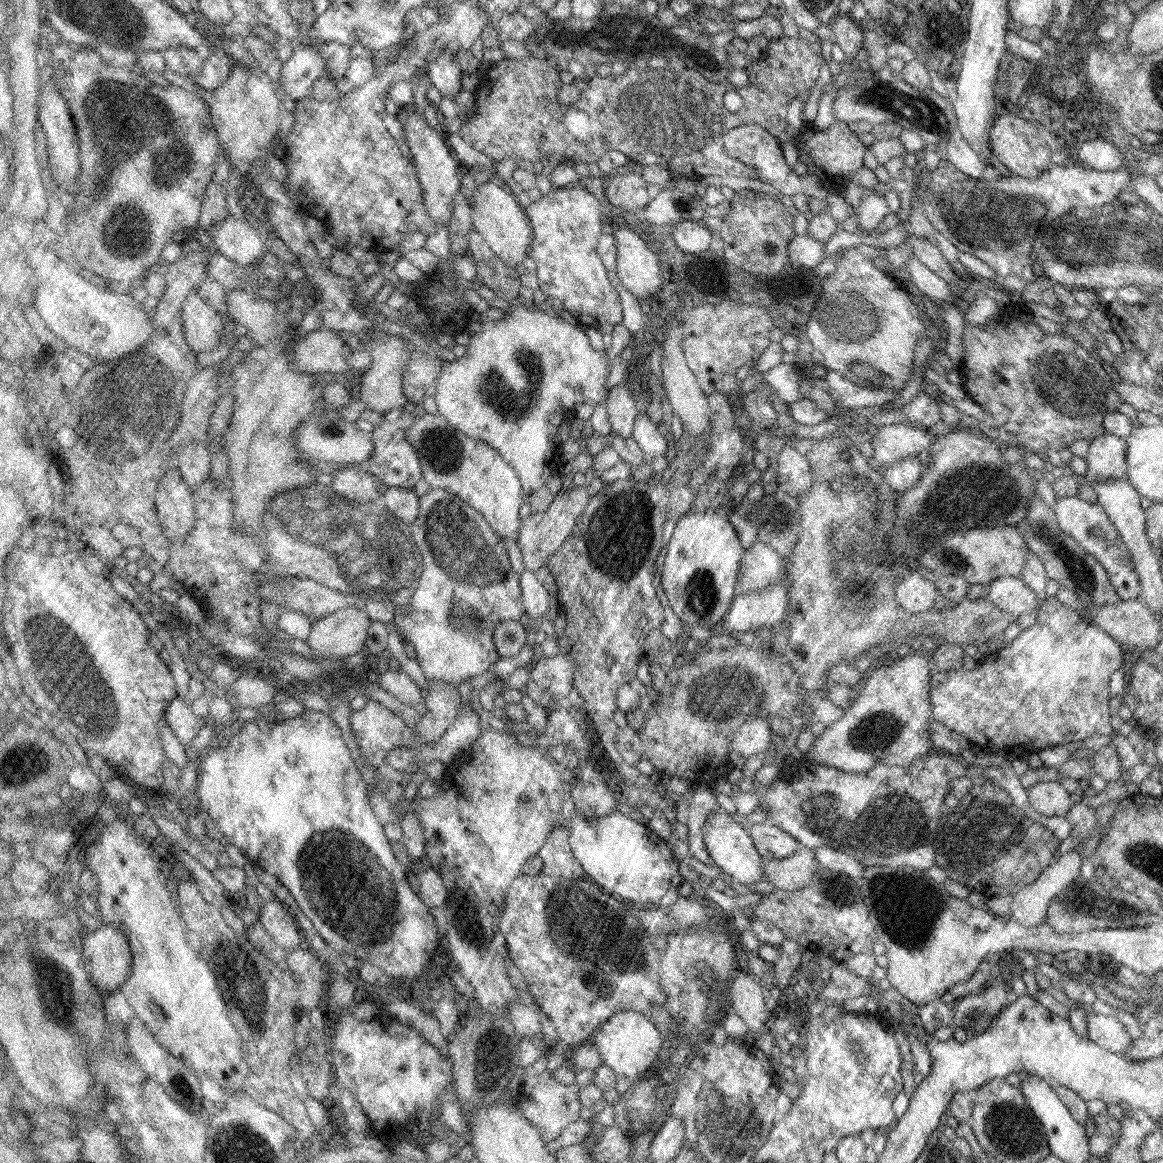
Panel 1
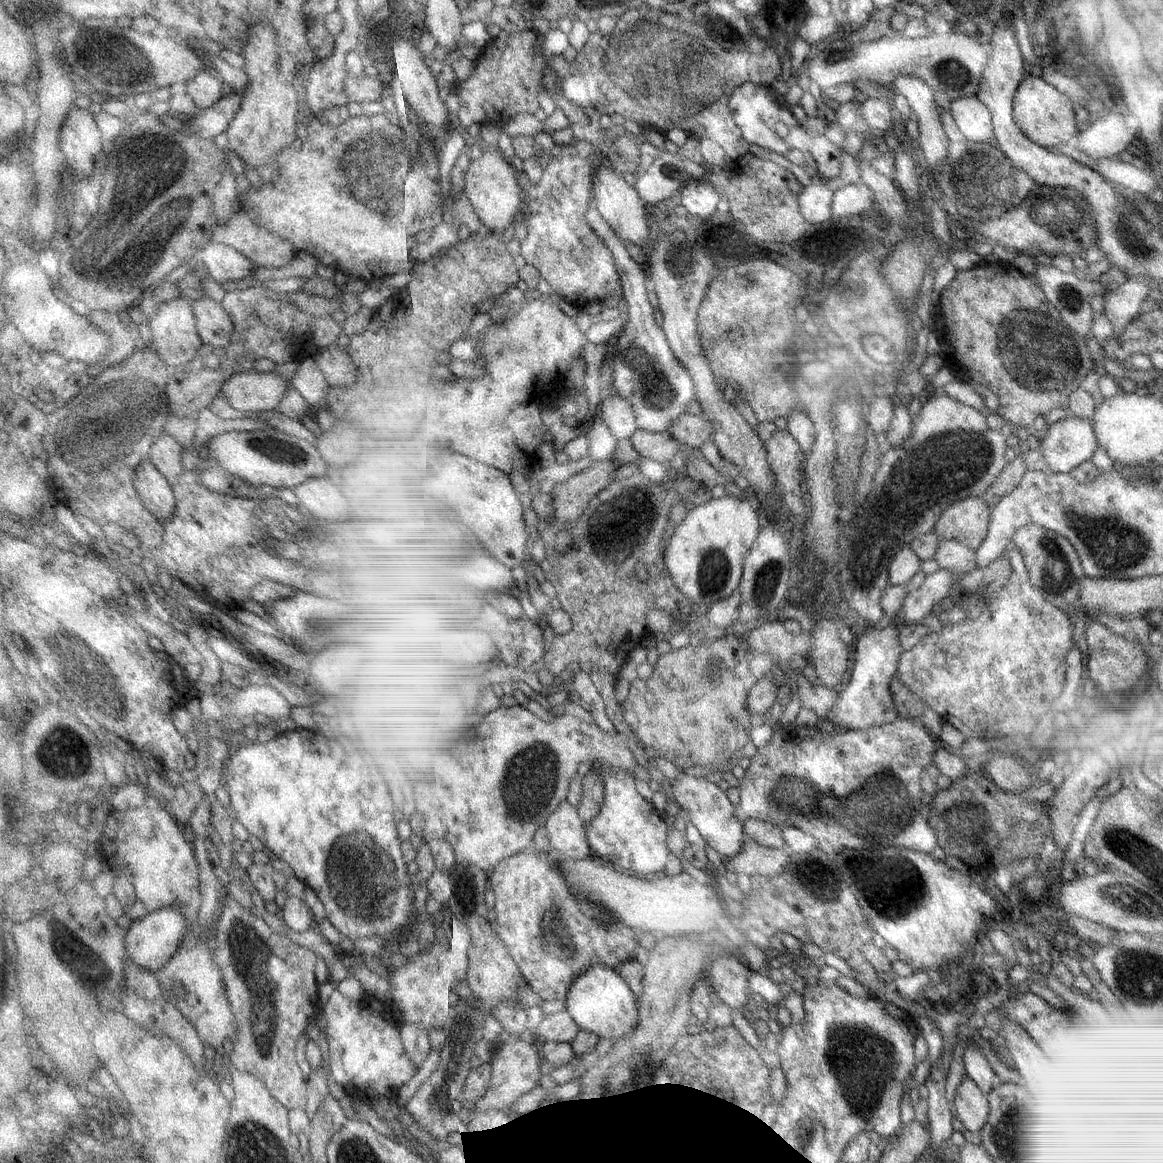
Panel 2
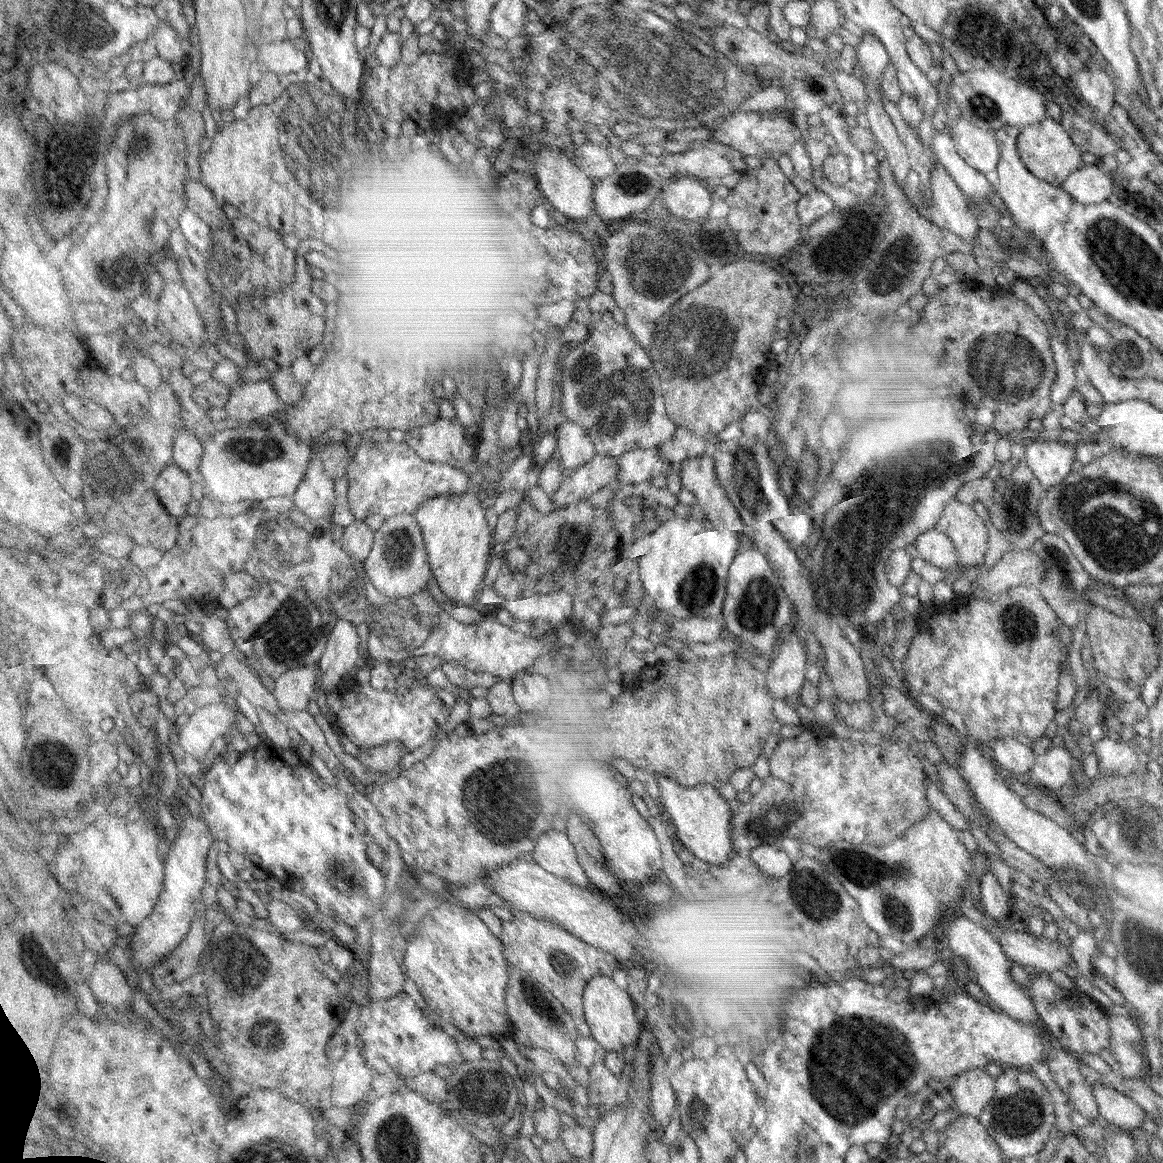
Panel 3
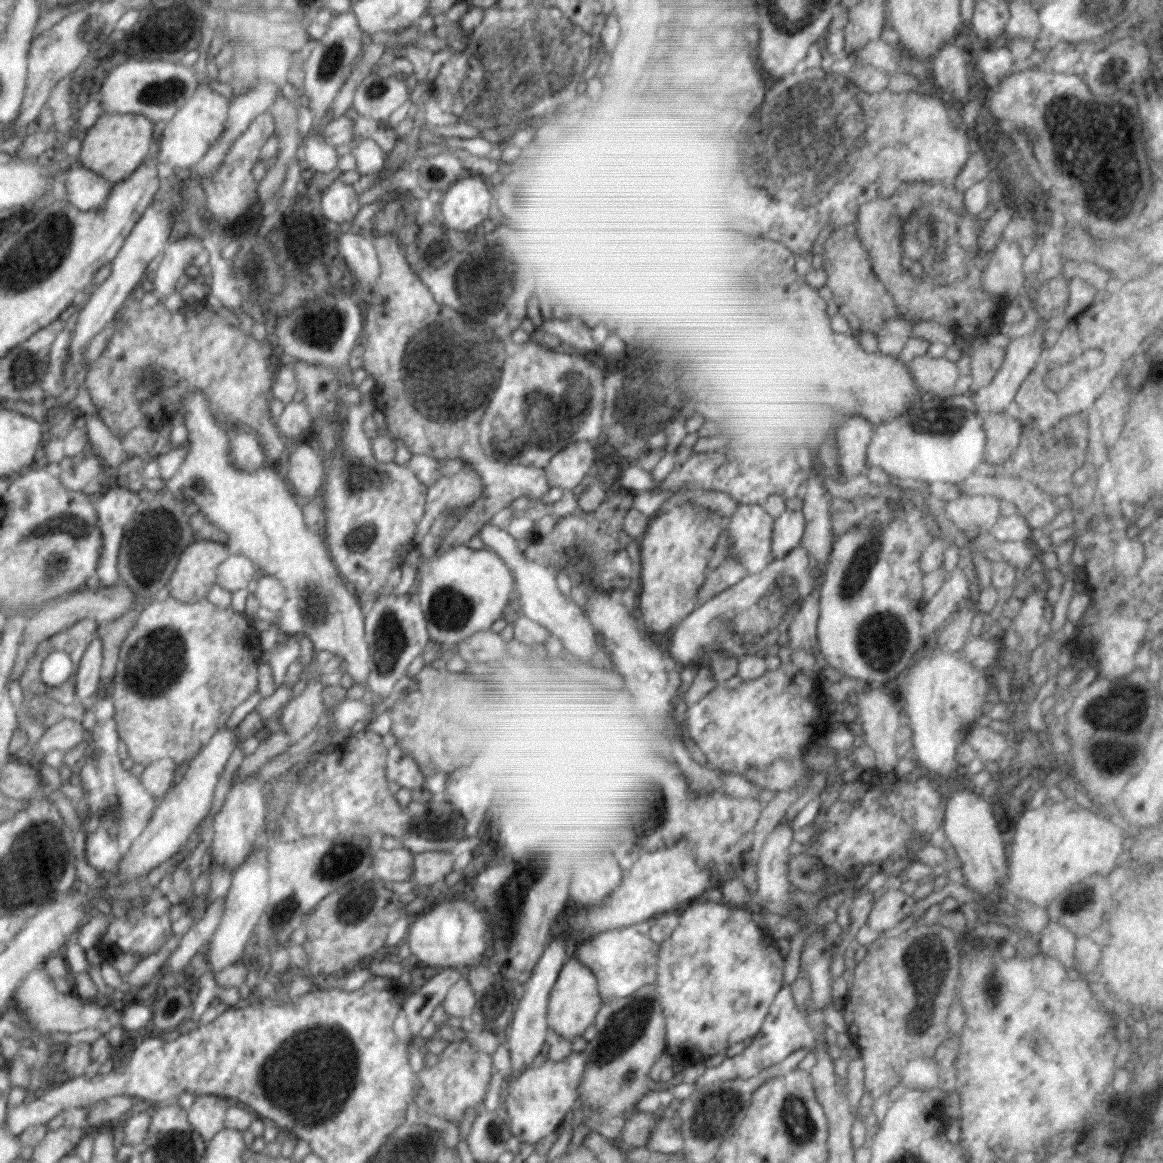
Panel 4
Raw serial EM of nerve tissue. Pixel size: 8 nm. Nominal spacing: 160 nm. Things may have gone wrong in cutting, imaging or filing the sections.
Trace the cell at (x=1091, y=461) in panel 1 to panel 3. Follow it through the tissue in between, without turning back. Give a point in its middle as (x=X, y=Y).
(x=1051, y=462)

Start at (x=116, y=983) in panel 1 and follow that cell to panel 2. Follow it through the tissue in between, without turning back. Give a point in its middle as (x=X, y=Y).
(x=155, y=941)

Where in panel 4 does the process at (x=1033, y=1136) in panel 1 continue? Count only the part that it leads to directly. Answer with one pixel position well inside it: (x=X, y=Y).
(x=172, y=1150)

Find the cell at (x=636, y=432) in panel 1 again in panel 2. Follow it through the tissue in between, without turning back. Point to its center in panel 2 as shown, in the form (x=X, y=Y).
(x=695, y=430)

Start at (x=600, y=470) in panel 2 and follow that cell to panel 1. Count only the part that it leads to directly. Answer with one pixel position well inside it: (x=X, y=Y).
(x=541, y=538)

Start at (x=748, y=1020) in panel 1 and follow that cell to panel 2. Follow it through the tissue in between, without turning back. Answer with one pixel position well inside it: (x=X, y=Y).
(x=728, y=978)

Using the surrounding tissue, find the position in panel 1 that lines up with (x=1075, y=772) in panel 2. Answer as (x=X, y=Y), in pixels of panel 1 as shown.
(x=1098, y=790)

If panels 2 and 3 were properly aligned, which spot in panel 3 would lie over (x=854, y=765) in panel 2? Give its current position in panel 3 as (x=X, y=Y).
(x=875, y=766)

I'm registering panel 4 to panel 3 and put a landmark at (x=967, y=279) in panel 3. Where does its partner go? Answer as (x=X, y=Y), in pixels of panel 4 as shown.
(x=186, y=287)

